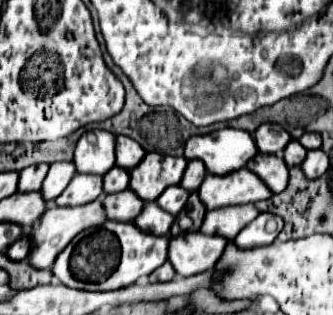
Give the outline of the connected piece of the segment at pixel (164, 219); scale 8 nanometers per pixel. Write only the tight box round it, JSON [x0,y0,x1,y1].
[134,203,176,235]

